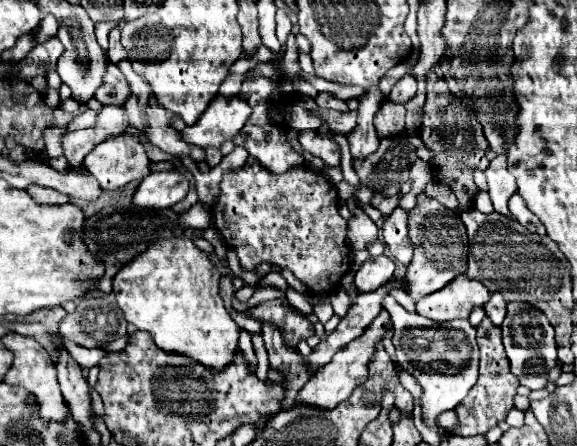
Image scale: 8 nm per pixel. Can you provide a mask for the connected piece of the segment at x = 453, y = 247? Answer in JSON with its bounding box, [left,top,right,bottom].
[406,194,468,302]

